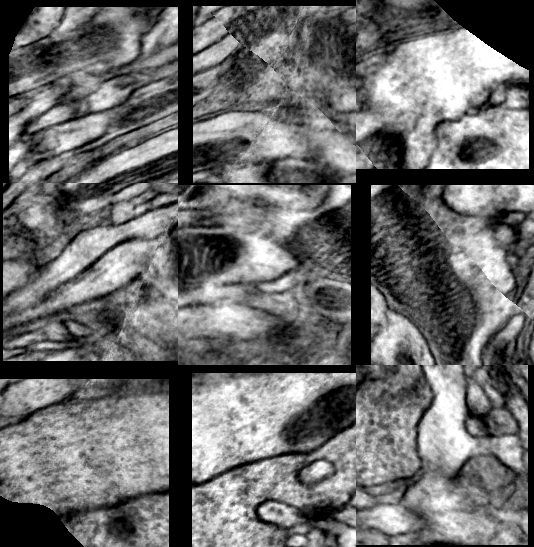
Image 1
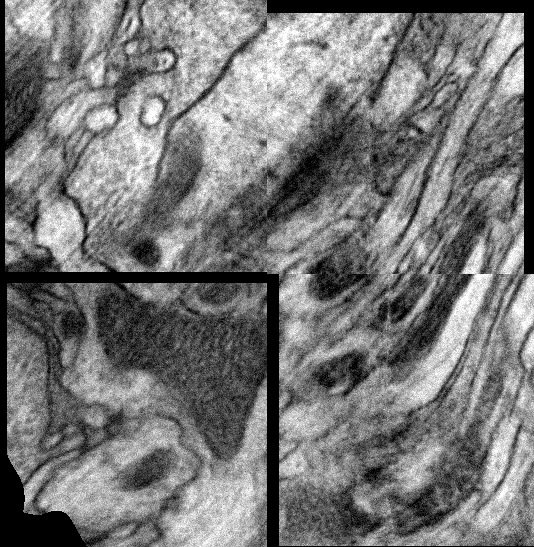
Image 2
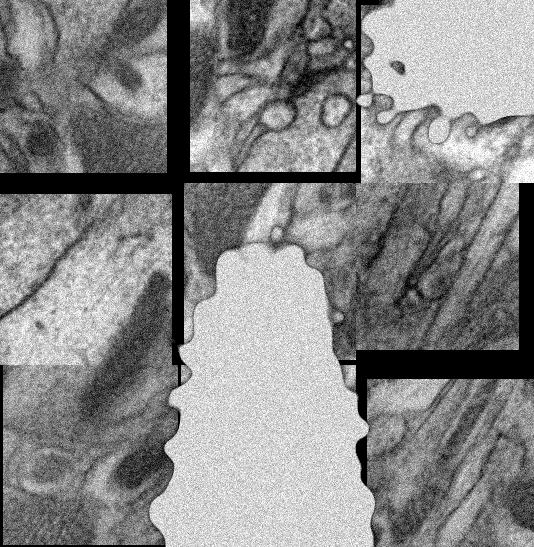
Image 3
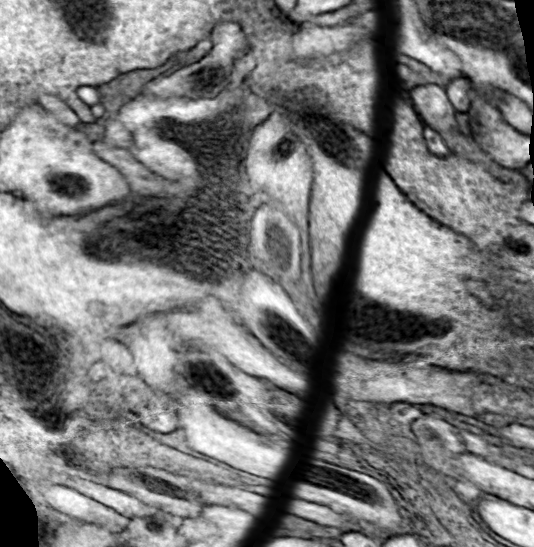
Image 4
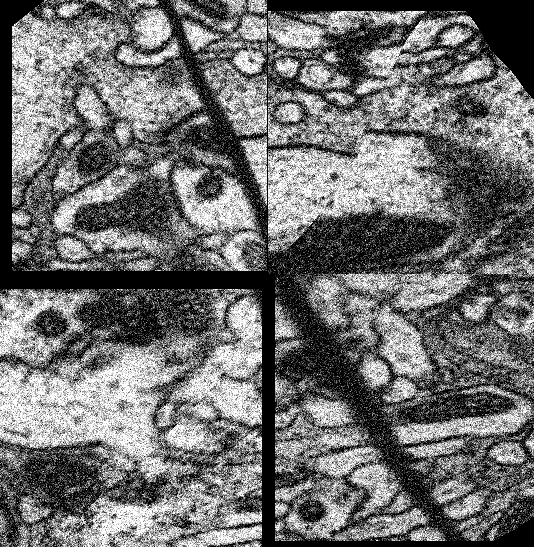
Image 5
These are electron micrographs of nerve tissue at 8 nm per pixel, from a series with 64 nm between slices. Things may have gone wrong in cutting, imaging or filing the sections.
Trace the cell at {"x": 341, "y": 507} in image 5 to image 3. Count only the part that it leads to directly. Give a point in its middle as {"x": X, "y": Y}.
{"x": 508, "y": 463}

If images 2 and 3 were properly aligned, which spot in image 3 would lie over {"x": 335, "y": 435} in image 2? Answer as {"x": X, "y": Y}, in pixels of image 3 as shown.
{"x": 338, "y": 250}

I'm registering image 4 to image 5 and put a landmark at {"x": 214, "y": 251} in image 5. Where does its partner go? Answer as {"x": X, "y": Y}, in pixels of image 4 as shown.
{"x": 243, "y": 213}

